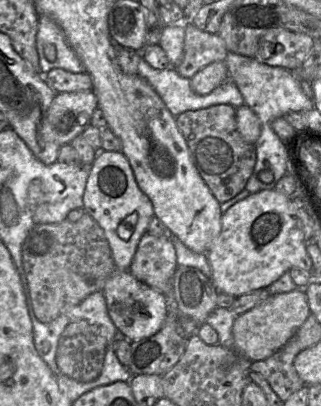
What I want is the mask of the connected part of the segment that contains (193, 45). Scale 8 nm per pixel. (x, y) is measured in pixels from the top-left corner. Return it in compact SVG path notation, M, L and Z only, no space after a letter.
M184 21L184 27L183 57L175 68L179 75L191 79L207 65L226 60L228 50L219 34L202 31L190 21Z

